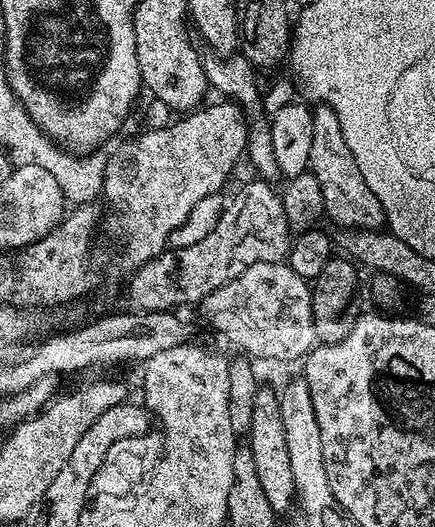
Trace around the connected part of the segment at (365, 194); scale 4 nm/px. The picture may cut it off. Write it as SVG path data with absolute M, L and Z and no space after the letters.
M317 104L312 107L313 123L315 124L315 136L311 136L311 152L309 153L308 173L319 180L319 192L323 192L323 204L325 205L324 217L334 222L333 226L342 230L378 230L386 225L383 204L379 204L379 196L367 188L367 180L359 173L359 164L355 164L355 152L347 148L347 139L343 137L343 128L339 128L339 116L331 107Z

